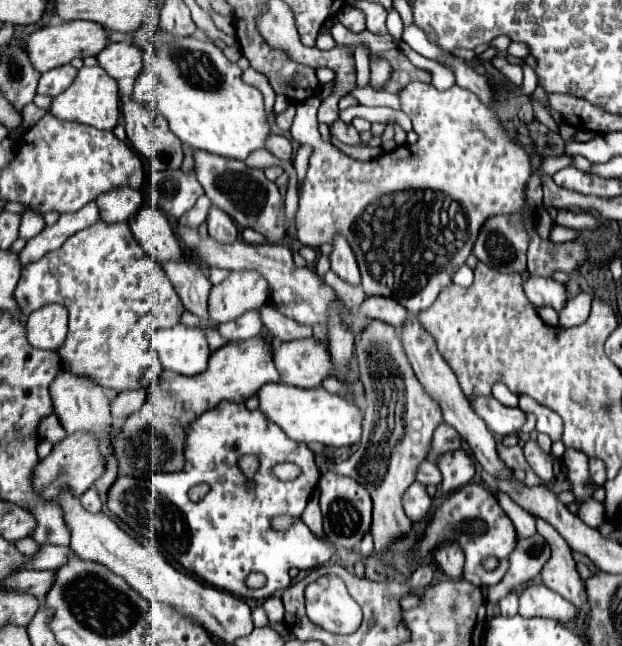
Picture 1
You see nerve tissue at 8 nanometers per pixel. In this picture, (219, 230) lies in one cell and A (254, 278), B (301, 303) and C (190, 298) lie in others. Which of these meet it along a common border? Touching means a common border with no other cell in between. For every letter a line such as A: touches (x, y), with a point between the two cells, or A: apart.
A: apart
B: touches (221, 242)
C: apart

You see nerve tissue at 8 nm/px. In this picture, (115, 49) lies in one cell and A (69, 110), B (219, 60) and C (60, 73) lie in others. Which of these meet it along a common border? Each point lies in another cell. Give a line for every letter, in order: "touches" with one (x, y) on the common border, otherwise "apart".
A: touches (107, 71)
B: touches (143, 55)
C: apart

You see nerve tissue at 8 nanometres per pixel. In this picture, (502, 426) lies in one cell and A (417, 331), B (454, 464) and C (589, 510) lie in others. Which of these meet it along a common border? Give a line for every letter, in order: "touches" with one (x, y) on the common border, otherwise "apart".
A: touches (480, 418)
B: apart
C: apart

